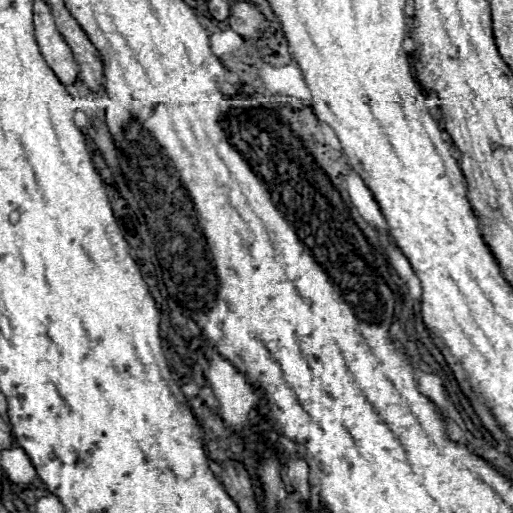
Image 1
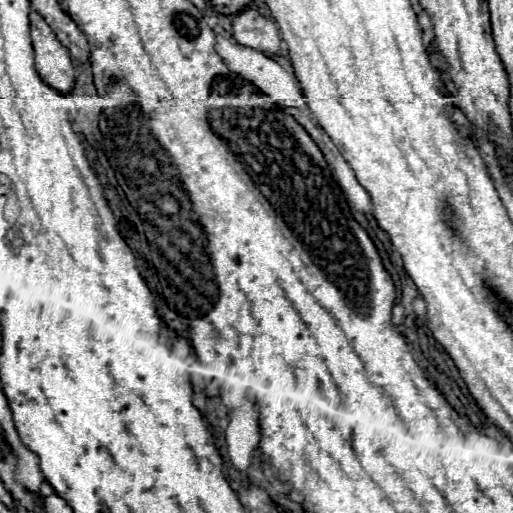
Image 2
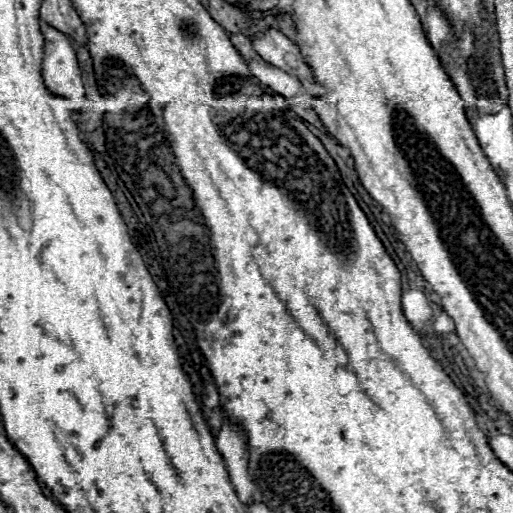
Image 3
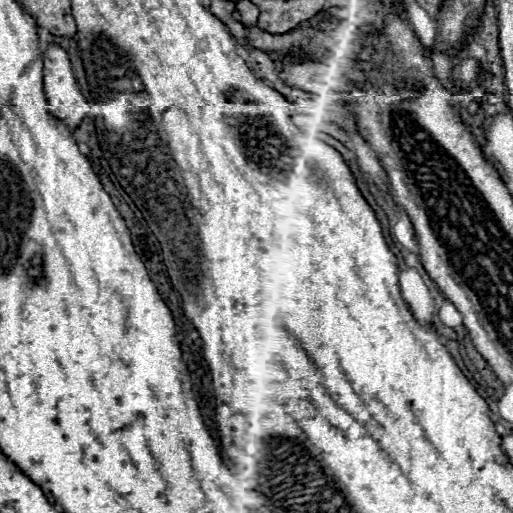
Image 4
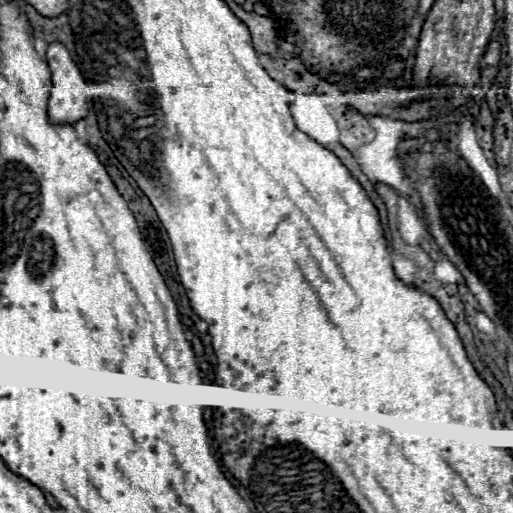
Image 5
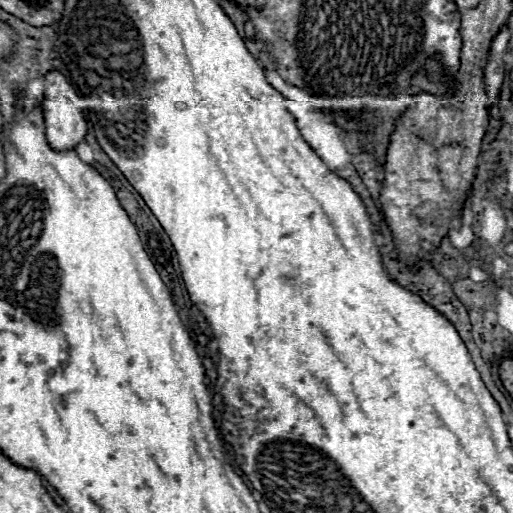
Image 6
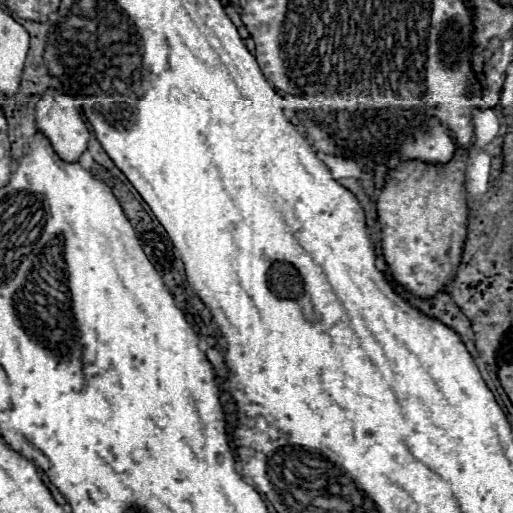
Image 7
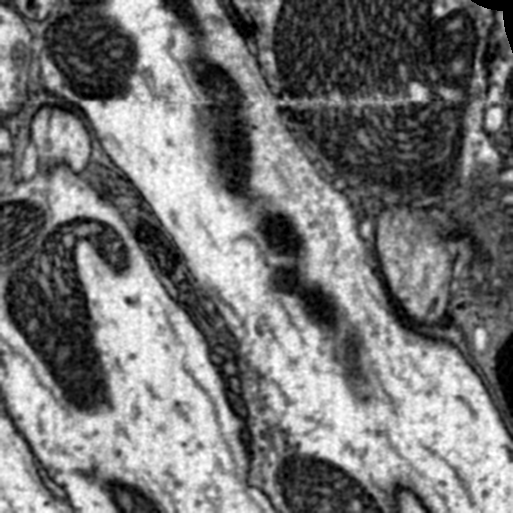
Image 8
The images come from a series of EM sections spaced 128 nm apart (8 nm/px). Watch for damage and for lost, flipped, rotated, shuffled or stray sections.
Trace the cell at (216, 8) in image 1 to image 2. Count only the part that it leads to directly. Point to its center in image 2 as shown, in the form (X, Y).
(228, 0)

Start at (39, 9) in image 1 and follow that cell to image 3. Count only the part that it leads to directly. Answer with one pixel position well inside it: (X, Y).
(61, 74)

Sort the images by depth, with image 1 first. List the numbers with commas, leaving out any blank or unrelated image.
1, 2, 3, 4, 5, 6, 7, 8

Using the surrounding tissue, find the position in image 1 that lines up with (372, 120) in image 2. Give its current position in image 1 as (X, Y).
(378, 122)

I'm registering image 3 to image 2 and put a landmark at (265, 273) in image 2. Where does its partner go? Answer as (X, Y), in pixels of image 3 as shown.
(271, 275)

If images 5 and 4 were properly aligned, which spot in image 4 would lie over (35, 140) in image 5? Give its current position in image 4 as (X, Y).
(33, 157)

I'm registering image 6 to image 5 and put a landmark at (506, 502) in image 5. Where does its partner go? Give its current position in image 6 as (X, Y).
(506, 496)

